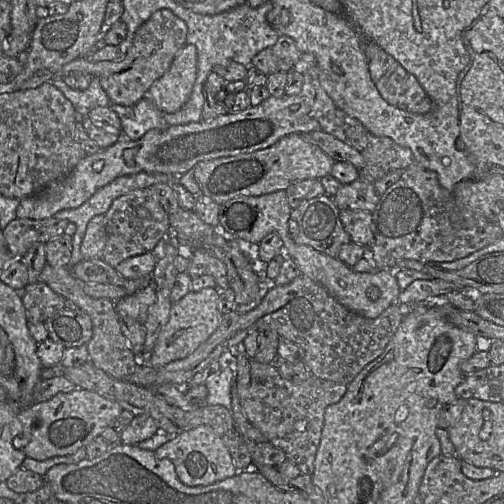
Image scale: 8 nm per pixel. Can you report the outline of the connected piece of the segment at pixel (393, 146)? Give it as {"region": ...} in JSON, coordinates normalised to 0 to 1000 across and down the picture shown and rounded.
{"region":[[[621,127],[601,145],[601,171],[593,188],[603,192],[615,210],[619,228],[631,238],[635,258],[649,262],[687,286],[710,298],[722,317],[724,327],[714,335],[714,353],[742,363],[782,335],[806,337],[819,321],[819,306],[812,294],[798,292],[772,272],[752,272],[736,266],[720,246],[706,234],[690,230],[673,216],[641,177],[633,161],[633,135]]]}

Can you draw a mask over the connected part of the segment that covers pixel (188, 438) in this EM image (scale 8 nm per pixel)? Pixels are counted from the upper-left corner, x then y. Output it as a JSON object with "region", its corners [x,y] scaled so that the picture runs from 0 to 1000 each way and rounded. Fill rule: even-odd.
{"region":[[[399,843],[361,857],[306,897],[313,911],[331,909],[345,921],[355,952],[371,964],[411,964],[470,938],[462,911],[438,863],[413,843]]]}

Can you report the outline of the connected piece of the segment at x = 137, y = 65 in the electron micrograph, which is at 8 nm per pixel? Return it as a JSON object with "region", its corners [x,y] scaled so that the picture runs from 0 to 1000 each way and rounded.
{"region":[[[335,18],[306,24],[270,62],[264,83],[248,113],[230,121],[200,121],[187,125],[179,113],[157,113],[123,131],[109,147],[117,155],[179,147],[196,157],[202,175],[212,185],[220,204],[262,210],[292,188],[300,169],[337,135],[347,111],[371,87],[371,50]]]}

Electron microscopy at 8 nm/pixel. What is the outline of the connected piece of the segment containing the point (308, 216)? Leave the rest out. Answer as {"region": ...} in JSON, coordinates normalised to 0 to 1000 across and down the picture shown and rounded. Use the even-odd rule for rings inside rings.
{"region":[[[643,385],[577,417],[575,433],[591,442],[589,484],[609,486],[655,510],[669,512],[679,486],[696,478],[675,435],[659,391]]]}

